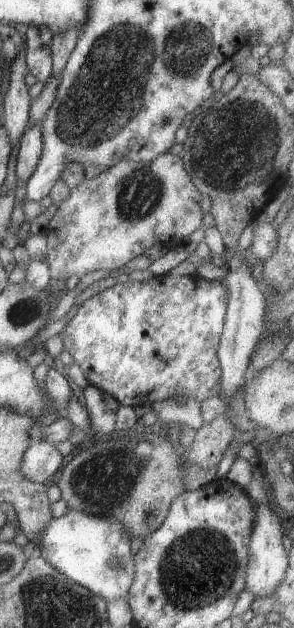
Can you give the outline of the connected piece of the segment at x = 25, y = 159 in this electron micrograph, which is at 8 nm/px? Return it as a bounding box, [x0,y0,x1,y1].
[16,125,44,188]

